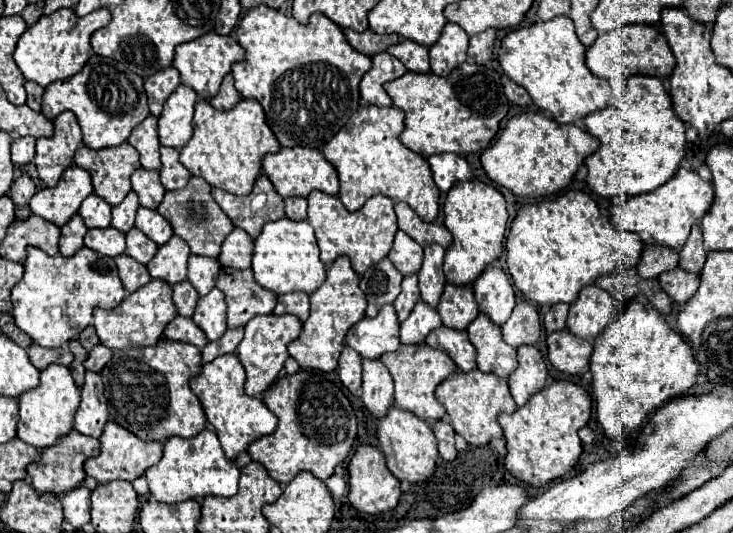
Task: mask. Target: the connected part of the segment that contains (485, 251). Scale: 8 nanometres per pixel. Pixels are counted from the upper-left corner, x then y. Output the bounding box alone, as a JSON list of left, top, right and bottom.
[445,180,507,286]

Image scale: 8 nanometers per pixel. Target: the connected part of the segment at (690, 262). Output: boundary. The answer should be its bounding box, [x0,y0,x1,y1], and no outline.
[679,224,707,274]

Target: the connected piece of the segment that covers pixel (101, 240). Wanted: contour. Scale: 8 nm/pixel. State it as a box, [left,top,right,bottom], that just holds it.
[85,226,125,258]

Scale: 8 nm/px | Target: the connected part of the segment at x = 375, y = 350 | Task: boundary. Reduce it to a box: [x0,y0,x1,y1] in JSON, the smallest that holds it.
[347,304,399,360]

